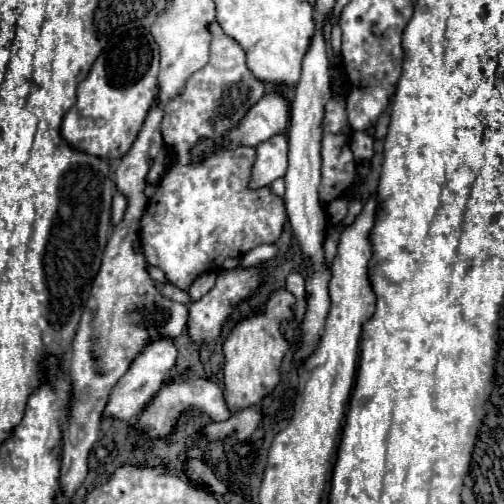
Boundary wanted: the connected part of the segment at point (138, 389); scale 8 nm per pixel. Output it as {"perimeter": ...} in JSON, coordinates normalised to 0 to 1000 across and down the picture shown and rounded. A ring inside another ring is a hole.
{"perimeter":[[[313,669],[306,677],[294,677],[290,688],[282,692],[282,700],[262,716],[258,732],[238,748],[238,756],[222,772],[206,823],[210,827],[222,823],[222,827],[234,827],[246,835],[266,831],[290,808],[290,800],[317,776],[325,752],[337,744],[337,732],[349,720],[349,704],[353,704],[353,696],[349,696],[345,677],[337,669]]]}

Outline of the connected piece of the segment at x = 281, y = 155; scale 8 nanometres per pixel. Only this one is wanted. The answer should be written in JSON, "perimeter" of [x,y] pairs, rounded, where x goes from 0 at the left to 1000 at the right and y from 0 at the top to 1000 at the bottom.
{"perimeter":[[[544,268],[540,276],[508,292],[508,319],[500,327],[496,375],[516,375],[536,367],[544,355],[567,347],[571,331],[571,276],[567,268]]]}

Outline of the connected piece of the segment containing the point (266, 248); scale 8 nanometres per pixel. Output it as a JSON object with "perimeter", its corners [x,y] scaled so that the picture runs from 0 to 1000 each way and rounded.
{"perimeter":[[[512,486],[508,494],[500,494],[496,502],[488,502],[488,506],[480,506],[476,510],[476,522],[472,522],[472,530],[504,530],[504,526],[512,526],[512,522],[524,522],[524,518],[536,518],[536,514],[544,514],[552,506],[552,490],[548,486]]]}

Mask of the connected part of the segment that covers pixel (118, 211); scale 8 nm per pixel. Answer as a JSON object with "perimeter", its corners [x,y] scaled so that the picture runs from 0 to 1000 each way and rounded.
{"perimeter":[[[230,383],[226,387],[226,399],[222,399],[222,442],[226,446],[234,446],[242,438],[246,423],[250,423],[250,407],[254,407],[250,391],[242,383]]]}

